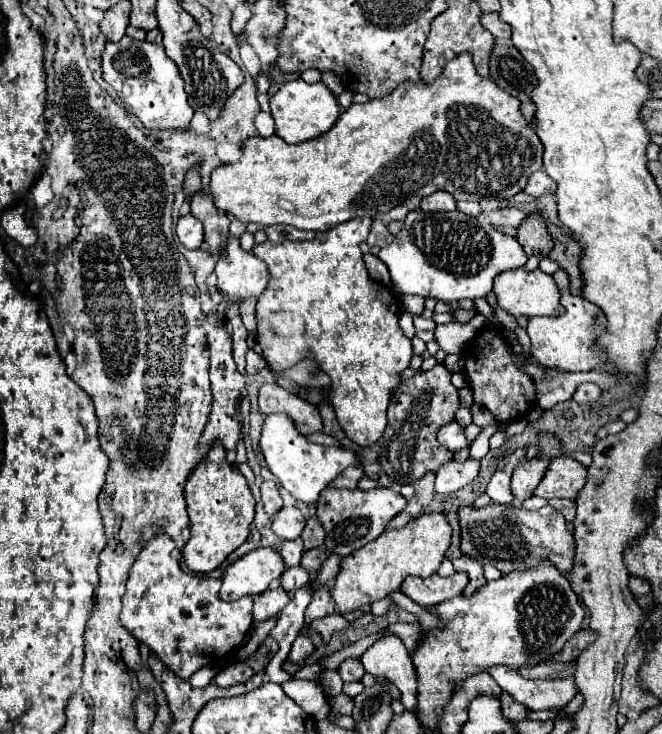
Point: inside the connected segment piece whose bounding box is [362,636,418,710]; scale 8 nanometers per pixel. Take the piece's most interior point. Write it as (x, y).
(388, 658)

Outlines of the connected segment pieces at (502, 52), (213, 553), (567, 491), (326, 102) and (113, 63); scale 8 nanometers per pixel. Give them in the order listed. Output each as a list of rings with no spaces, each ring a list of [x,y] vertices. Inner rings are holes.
[[[494,44],[490,56],[490,78],[502,90],[506,90],[522,102],[522,114],[528,120],[534,118],[534,104],[530,100],[530,94],[536,88],[538,80],[532,66],[522,58],[522,54],[518,54],[518,50],[512,44]]]
[[[218,442],[212,446],[206,460],[196,468],[194,476],[188,478],[184,494],[190,516],[190,540],[182,550],[184,564],[196,574],[208,574],[248,538],[250,524],[254,520],[254,498],[246,478],[238,472],[238,468],[226,462],[226,452],[218,446]]]
[[[568,454],[554,458],[546,470],[546,476],[536,488],[536,496],[542,498],[570,498],[574,500],[580,488],[586,484],[588,470]]]
[[[302,78],[286,82],[270,98],[270,108],[272,108],[272,118],[276,122],[276,134],[288,144],[300,144],[300,142],[318,138],[320,134],[328,132],[340,116],[340,104],[336,96],[326,88],[326,84],[322,82],[308,84]]]
[[[124,36],[120,42],[108,42],[102,52],[104,80],[118,92],[122,102],[148,128],[186,128],[194,110],[188,104],[184,80],[178,66],[166,56],[164,46],[148,40]]]

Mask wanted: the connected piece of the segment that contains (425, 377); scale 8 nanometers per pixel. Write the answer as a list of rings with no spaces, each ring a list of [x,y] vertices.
[[[438,362],[432,370],[418,372],[410,380],[404,380],[398,384],[398,388],[392,392],[388,406],[388,426],[384,430],[384,436],[370,448],[358,448],[336,422],[336,414],[330,402],[320,402],[318,410],[324,422],[324,432],[334,436],[344,448],[352,450],[360,462],[360,468],[364,474],[372,480],[376,480],[380,486],[394,486],[394,484],[414,484],[420,480],[426,472],[436,472],[442,464],[452,460],[452,452],[446,450],[436,440],[438,426],[454,420],[454,414],[460,408],[460,396],[458,390],[450,382],[450,370]]]

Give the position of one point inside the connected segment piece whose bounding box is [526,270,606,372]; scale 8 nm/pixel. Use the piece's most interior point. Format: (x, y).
(563, 342)

